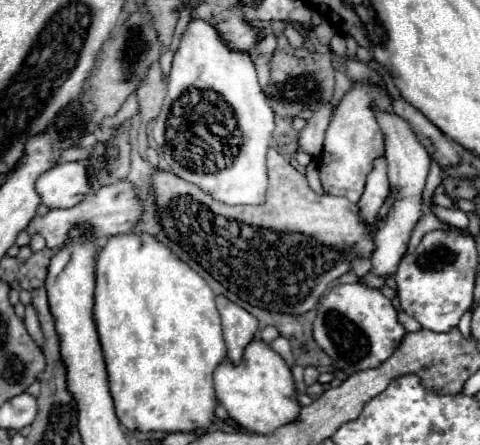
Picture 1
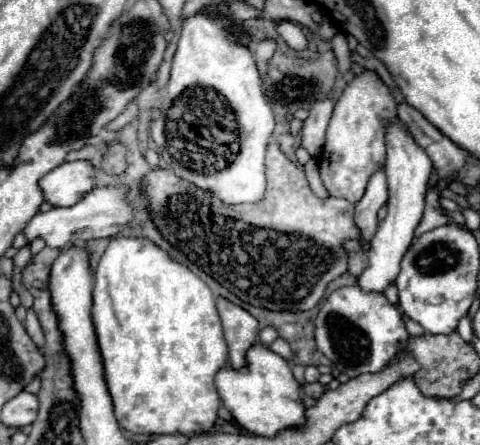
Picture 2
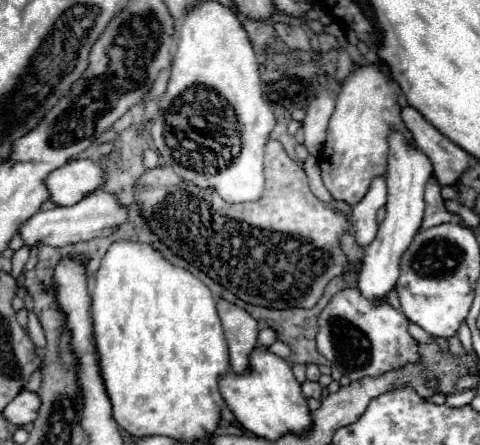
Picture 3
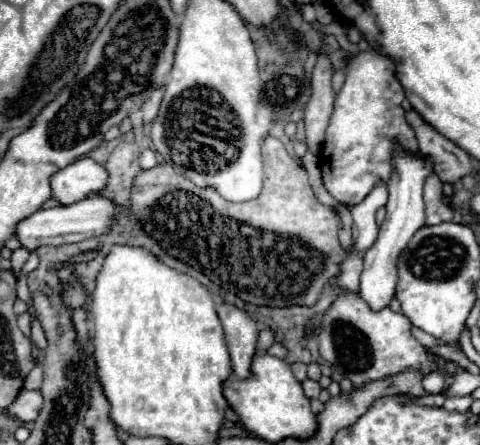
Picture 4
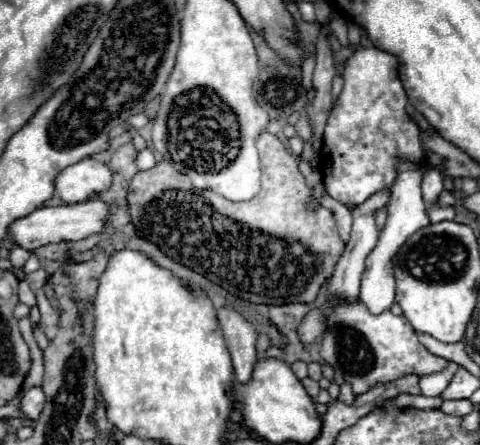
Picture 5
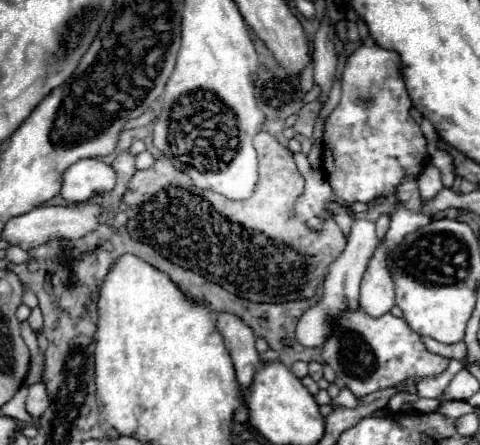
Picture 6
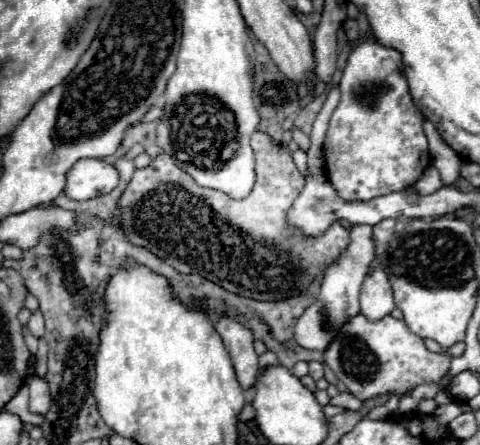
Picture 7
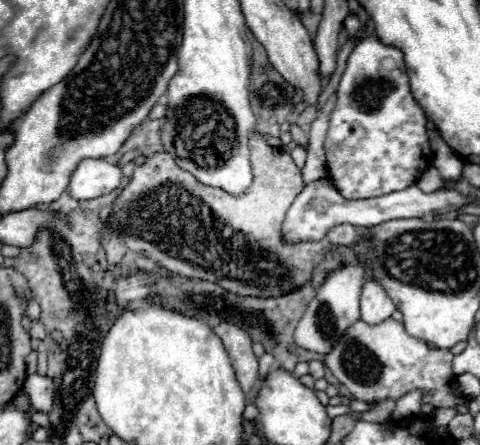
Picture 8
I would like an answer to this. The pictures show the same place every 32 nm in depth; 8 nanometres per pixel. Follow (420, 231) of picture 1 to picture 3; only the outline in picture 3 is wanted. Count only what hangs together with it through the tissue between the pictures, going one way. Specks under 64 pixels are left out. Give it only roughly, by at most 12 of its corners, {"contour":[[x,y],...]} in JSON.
{"contour":[[436,178],[426,184],[426,212],[420,230],[452,220]]}

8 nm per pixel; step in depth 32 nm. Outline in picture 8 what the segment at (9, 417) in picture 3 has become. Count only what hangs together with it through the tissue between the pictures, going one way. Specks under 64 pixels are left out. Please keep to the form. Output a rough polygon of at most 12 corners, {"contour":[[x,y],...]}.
{"contour":[[48,376],[26,378],[30,408],[50,412],[54,382]]}

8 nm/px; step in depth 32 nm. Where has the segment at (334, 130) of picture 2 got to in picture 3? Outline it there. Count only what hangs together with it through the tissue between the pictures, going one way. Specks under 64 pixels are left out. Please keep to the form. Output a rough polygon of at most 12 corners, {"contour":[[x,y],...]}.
{"contour":[[354,64],[320,152],[332,198],[386,174],[388,134],[412,134],[398,84]]}

